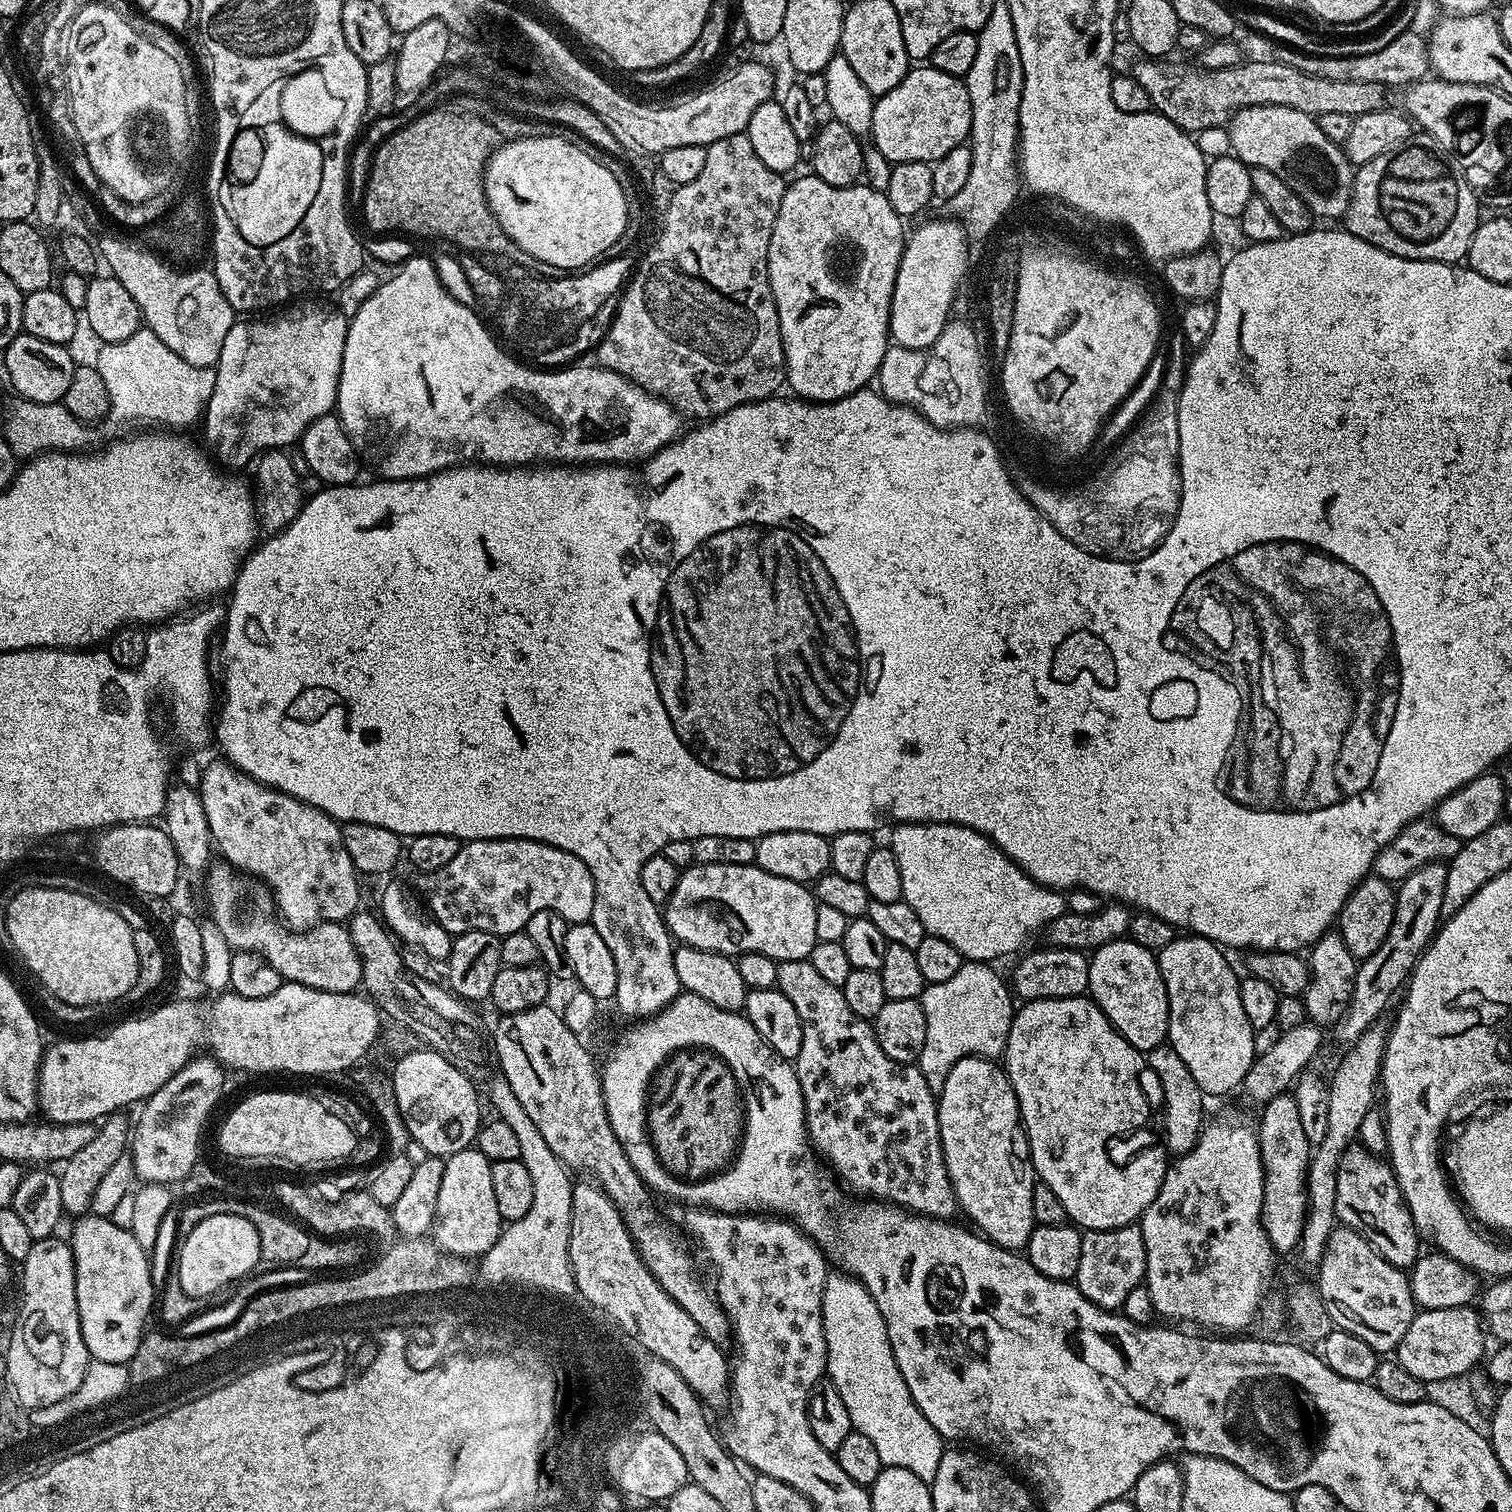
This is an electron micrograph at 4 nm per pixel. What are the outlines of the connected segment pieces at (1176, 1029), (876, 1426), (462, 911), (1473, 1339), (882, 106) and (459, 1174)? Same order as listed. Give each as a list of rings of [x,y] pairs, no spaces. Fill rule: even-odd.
[[[1180,934],[1164,949],[1159,949],[1160,973],[1168,995],[1168,1038],[1167,1043],[1186,1062],[1194,1082],[1198,1082],[1205,1097],[1224,1096],[1243,1085],[1250,1066],[1256,1061],[1254,1050],[1254,1029],[1250,1026],[1246,1014],[1242,1011],[1242,998],[1238,995],[1241,977],[1228,965],[1225,949],[1213,944],[1205,936]]]
[[[847,1274],[829,1275],[822,1294],[822,1326],[826,1334],[826,1376],[838,1394],[842,1394],[842,1403],[850,1414],[853,1429],[870,1438],[885,1468],[905,1468],[910,1470],[910,1474],[918,1474],[918,1478],[930,1482],[934,1474],[938,1474],[938,1462],[942,1462],[946,1441],[938,1434],[938,1430],[934,1430],[934,1426],[930,1426],[930,1422],[926,1422],[926,1414],[918,1410],[898,1370],[898,1362],[894,1362],[888,1327],[878,1310],[878,1302],[870,1298],[866,1286],[862,1286],[859,1280]]]
[[[469,840],[461,843],[458,854],[454,854],[454,859],[446,862],[446,866],[442,866],[442,870],[434,870],[421,875],[419,879],[421,886],[424,887],[425,902],[423,901],[423,903],[426,905],[427,911],[432,919],[439,922],[447,932],[453,934],[482,930],[503,938],[515,932],[525,931],[530,918],[534,918],[534,914],[538,914],[538,910],[554,910],[554,914],[558,914],[569,924],[586,924],[591,921],[592,911],[594,910],[594,878],[586,865],[574,854],[570,854],[566,850],[558,850],[554,846],[543,844],[537,840]]]
[[[1463,1304],[1462,1306],[1450,1306],[1446,1310],[1425,1308],[1417,1311],[1416,1317],[1410,1322],[1410,1330],[1402,1334],[1402,1342],[1395,1350],[1394,1359],[1426,1386],[1439,1380],[1464,1378],[1469,1375],[1468,1370],[1475,1366],[1480,1355],[1482,1355],[1481,1358],[1485,1355],[1484,1336],[1486,1340],[1486,1325],[1481,1313],[1475,1307]]]
[[[913,67],[894,90],[875,97],[870,140],[892,164],[940,160],[954,146],[965,143],[971,130],[970,94],[963,79],[934,67]]]
[[[474,1146],[444,1160],[431,1231],[442,1252],[457,1257],[480,1258],[490,1250],[490,1246],[494,1246],[494,1242],[498,1242],[502,1221],[498,1214],[498,1201],[494,1199],[491,1169],[492,1161]]]

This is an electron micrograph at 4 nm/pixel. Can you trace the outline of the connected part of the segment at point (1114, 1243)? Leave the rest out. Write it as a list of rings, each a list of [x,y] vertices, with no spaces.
[[[1127,1224],[1121,1228],[1097,1228],[1085,1231],[1082,1235],[1082,1258],[1074,1283],[1080,1293],[1100,1308],[1109,1310],[1123,1309],[1130,1290],[1144,1284],[1146,1270],[1146,1242],[1142,1230],[1136,1224]]]

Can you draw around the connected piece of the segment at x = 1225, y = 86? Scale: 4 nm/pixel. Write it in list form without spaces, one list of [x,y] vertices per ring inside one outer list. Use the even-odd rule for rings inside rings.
[[[1140,58],[1130,74],[1150,94],[1152,108],[1159,112],[1174,126],[1178,126],[1189,134],[1208,132],[1211,128],[1223,129],[1236,113],[1250,106],[1290,106],[1290,110],[1302,110],[1307,116],[1320,117],[1322,114],[1346,114],[1357,117],[1366,112],[1383,109],[1385,89],[1378,83],[1366,82],[1334,82],[1334,78],[1314,78],[1314,74],[1306,74],[1294,66],[1286,66],[1280,60],[1252,60],[1241,62],[1235,68],[1206,68],[1192,64],[1171,64],[1168,58]]]

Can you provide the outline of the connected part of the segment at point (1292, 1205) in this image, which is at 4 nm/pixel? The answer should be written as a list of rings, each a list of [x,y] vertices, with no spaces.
[[[1287,1092],[1272,1098],[1263,1105],[1261,1112],[1262,1118],[1258,1120],[1257,1127],[1264,1166],[1263,1213],[1260,1220],[1272,1248],[1284,1254],[1297,1249],[1308,1216],[1307,1176],[1312,1145],[1302,1127],[1295,1095]]]

